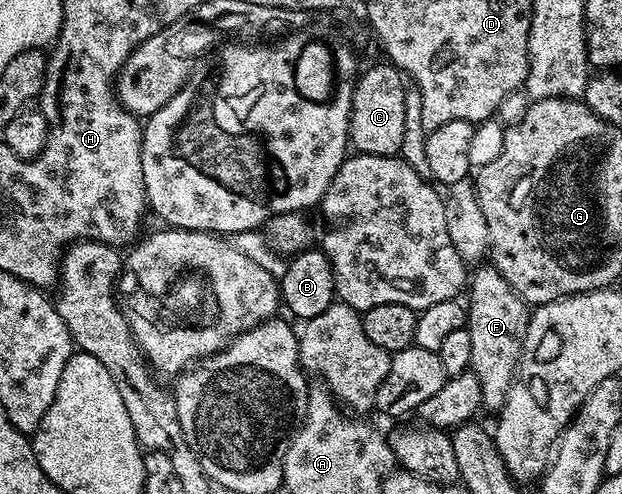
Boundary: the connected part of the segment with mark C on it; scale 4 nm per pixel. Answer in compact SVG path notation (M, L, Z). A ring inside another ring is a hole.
M388 66L364 68L353 84L349 142L363 155L397 155L405 139L405 83L402 72Z

